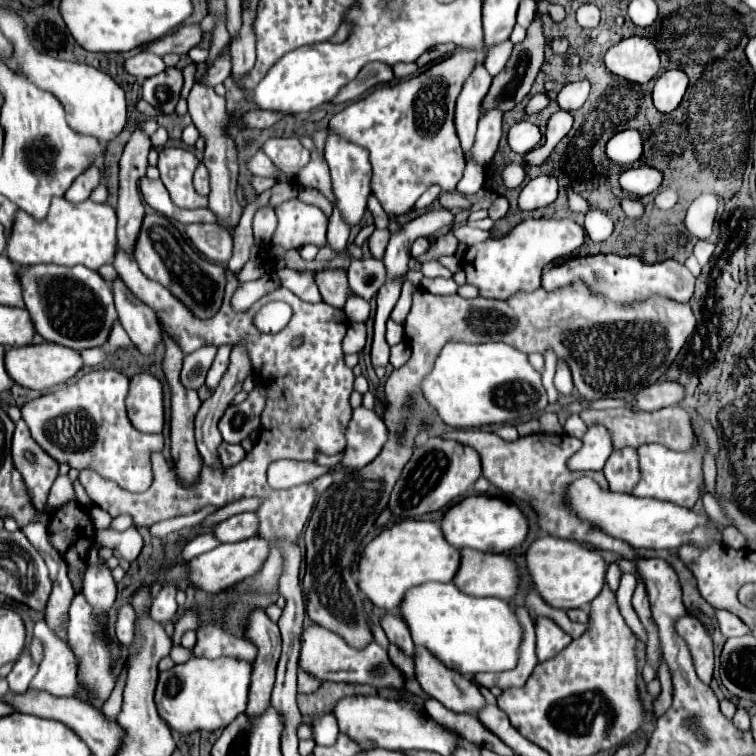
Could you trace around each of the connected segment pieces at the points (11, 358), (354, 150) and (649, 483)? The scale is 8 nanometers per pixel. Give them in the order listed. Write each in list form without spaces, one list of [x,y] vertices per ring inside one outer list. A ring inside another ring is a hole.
[[[50,342],[30,344],[30,346],[22,346],[22,348],[10,348],[6,354],[8,374],[12,376],[12,380],[16,384],[30,388],[30,390],[48,390],[48,388],[60,386],[60,384],[68,382],[70,378],[74,378],[82,366],[84,366],[82,356],[76,350],[70,350],[60,344],[50,344]]]
[[[328,132],[328,142],[326,142],[326,162],[330,166],[330,176],[332,176],[332,190],[336,196],[336,208],[340,210],[342,220],[354,228],[360,224],[368,196],[370,196],[370,162],[368,162],[368,152],[360,146],[352,146],[350,142],[344,142],[342,138],[336,138],[332,132]]]
[[[658,444],[640,446],[640,482],[630,492],[634,496],[650,496],[656,500],[668,500],[678,506],[692,508],[700,498],[700,482],[702,482],[702,444],[698,444],[690,454],[672,452]]]

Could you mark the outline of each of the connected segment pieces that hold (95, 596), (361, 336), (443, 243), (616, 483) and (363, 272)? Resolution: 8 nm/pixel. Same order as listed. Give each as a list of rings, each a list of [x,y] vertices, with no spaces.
[[[106,564],[100,566],[88,566],[86,576],[84,576],[84,596],[96,610],[108,612],[116,600],[116,582],[106,568]]]
[[[354,322],[350,324],[346,338],[344,338],[344,352],[346,354],[354,354],[360,352],[366,344],[366,326],[362,322]]]
[[[448,232],[448,234],[444,234],[442,238],[438,238],[436,246],[434,246],[434,248],[430,248],[430,250],[428,250],[428,254],[426,254],[424,258],[418,258],[418,262],[434,260],[434,258],[438,258],[438,256],[442,256],[442,254],[452,256],[452,254],[454,254],[454,250],[458,248],[458,244],[460,244],[460,240],[458,240],[452,232]]]
[[[620,450],[612,452],[604,466],[604,476],[610,482],[612,492],[628,492],[636,484],[638,478],[638,462],[636,450]]]
[[[352,258],[348,268],[348,282],[350,288],[364,300],[372,300],[372,296],[378,292],[378,288],[384,284],[386,268],[380,260],[368,258],[368,260],[356,260]]]

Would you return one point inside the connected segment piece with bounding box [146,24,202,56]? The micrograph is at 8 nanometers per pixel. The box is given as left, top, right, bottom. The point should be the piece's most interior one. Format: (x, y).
(187, 37)

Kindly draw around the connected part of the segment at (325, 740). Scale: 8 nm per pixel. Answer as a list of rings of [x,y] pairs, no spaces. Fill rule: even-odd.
[[[334,714],[310,716],[308,724],[312,728],[312,738],[316,740],[316,744],[320,744],[320,746],[332,746],[332,742],[336,742],[338,722],[336,722]]]

